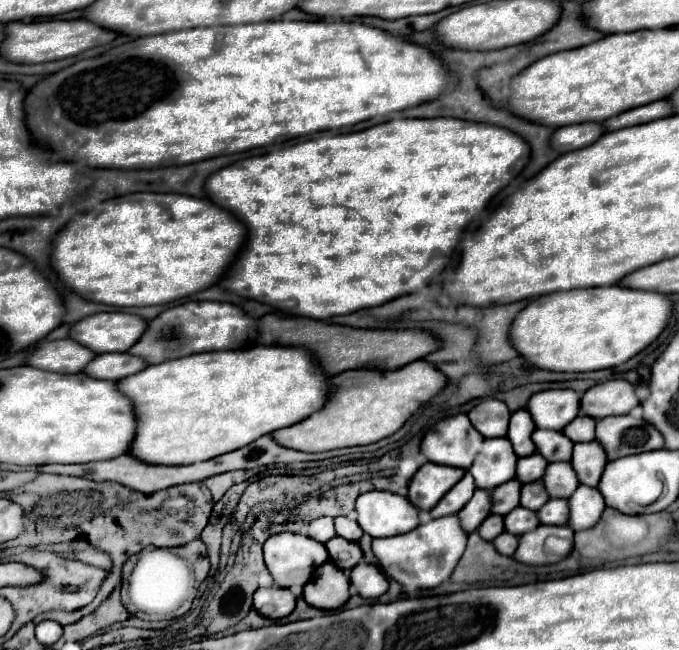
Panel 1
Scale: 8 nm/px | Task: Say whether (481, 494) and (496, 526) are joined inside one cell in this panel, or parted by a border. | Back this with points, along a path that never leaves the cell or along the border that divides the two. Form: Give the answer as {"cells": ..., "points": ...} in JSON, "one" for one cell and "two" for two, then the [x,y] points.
{"cells":"two","points":[[478,530],[478,527],[480,527],[480,525],[484,522],[484,519],[486,519],[486,517],[488,517],[488,515],[491,514]]}

